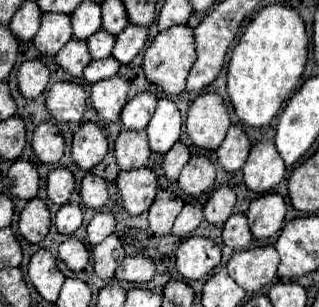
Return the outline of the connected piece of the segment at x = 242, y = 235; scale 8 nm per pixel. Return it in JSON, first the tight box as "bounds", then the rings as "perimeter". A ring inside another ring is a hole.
{"bounds":[223,213,253,249],"perimeter":[[[235,213],[223,225],[223,245],[231,249],[247,249],[253,243],[251,231],[247,227],[247,217],[243,213]]]}

